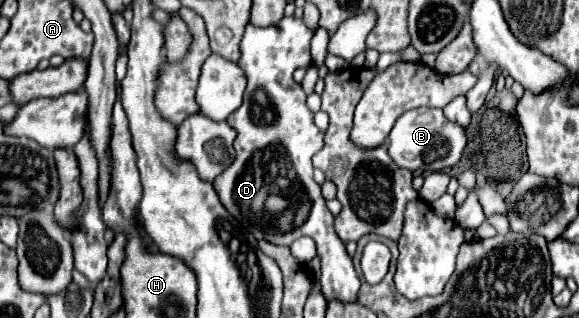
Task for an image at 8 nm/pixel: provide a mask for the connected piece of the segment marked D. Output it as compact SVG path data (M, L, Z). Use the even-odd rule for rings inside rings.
M283 16L269 28L247 26L241 40L239 66L247 76L243 106L227 118L237 130L235 158L231 166L217 176L215 190L221 204L239 224L257 240L289 246L299 236L311 236L317 242L321 258L321 286L327 300L337 298L355 302L359 278L353 258L345 252L345 244L333 230L333 216L321 196L321 186L313 180L311 158L323 146L323 132L313 124L313 112L305 106L305 92L293 80L297 68L311 64L309 42L313 32L303 20Z

